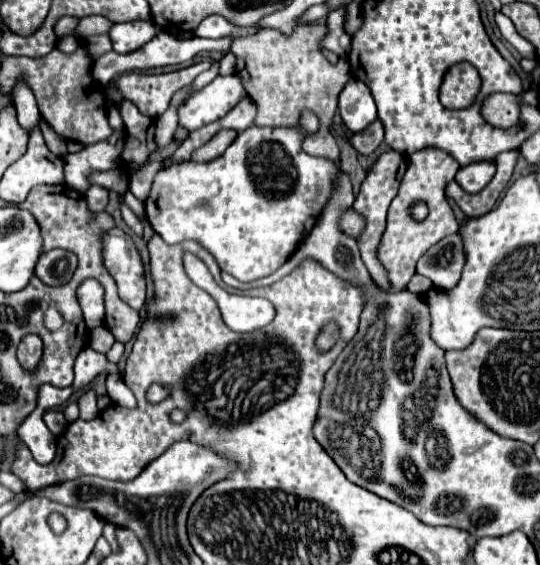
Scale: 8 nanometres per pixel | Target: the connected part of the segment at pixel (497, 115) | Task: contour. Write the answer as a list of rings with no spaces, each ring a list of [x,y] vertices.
[[[492,93],[482,103],[484,121],[494,127],[500,127],[500,129],[508,129],[508,127],[516,125],[518,113],[520,113],[518,101],[510,93]]]

